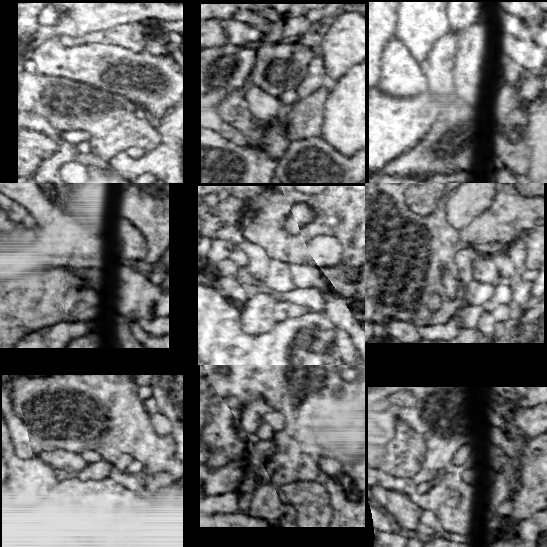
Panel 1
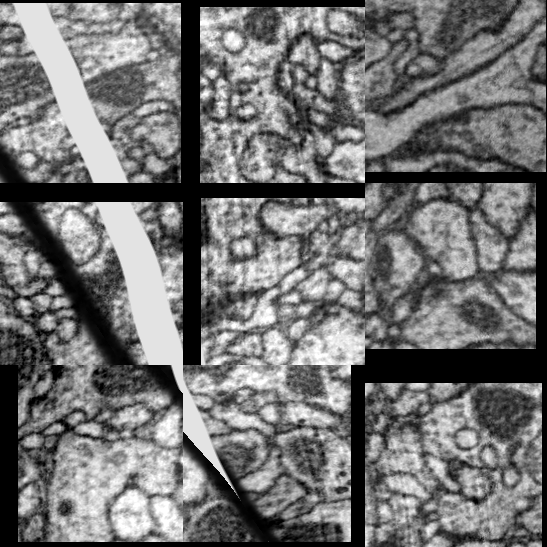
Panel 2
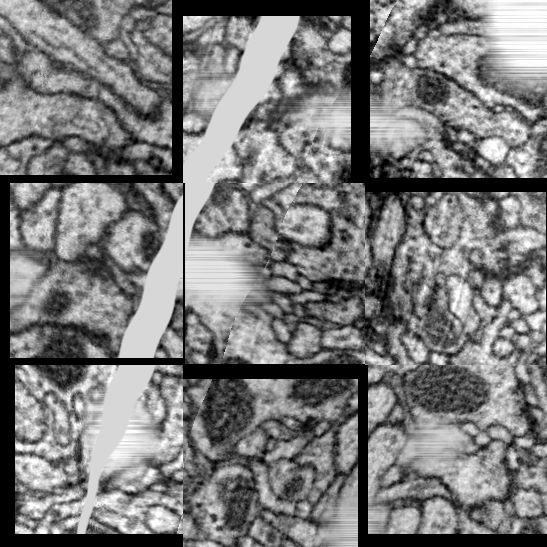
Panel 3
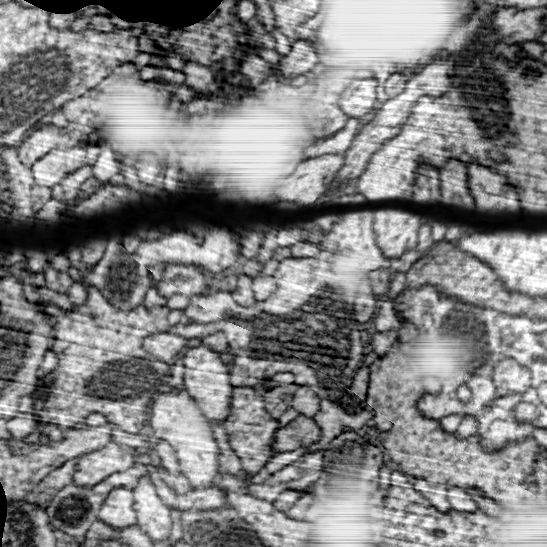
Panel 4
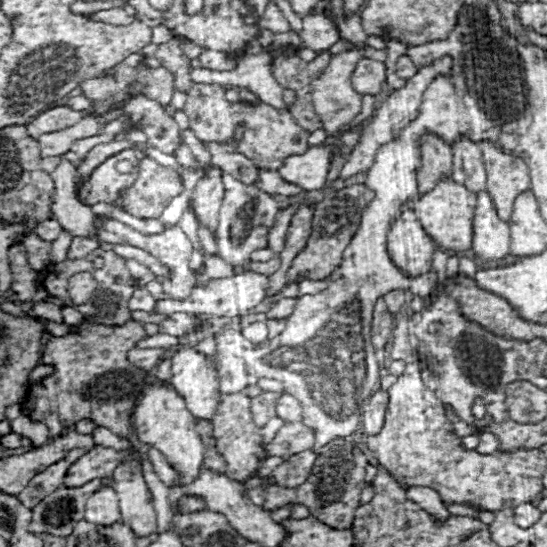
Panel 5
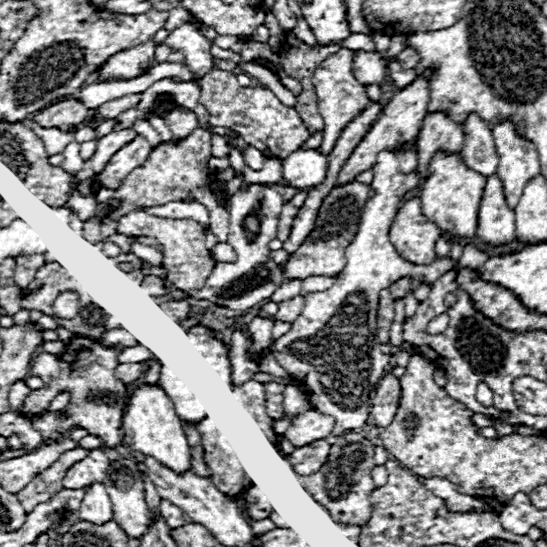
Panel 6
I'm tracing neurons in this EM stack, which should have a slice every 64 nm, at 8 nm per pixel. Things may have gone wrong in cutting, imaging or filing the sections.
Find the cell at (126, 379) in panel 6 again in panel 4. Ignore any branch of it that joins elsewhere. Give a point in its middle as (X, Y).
(168, 347)

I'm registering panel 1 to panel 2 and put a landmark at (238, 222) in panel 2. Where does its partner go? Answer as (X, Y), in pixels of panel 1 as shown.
(332, 225)

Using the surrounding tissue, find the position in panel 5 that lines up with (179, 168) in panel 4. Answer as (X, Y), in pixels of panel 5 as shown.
(191, 130)

